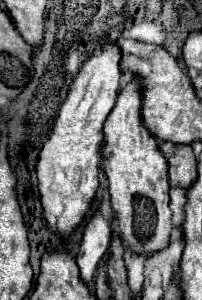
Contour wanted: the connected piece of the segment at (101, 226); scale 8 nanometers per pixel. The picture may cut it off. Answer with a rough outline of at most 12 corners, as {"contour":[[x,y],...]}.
{"contour":[[95,210],[83,228],[77,264],[85,282],[111,244],[111,220]]}

